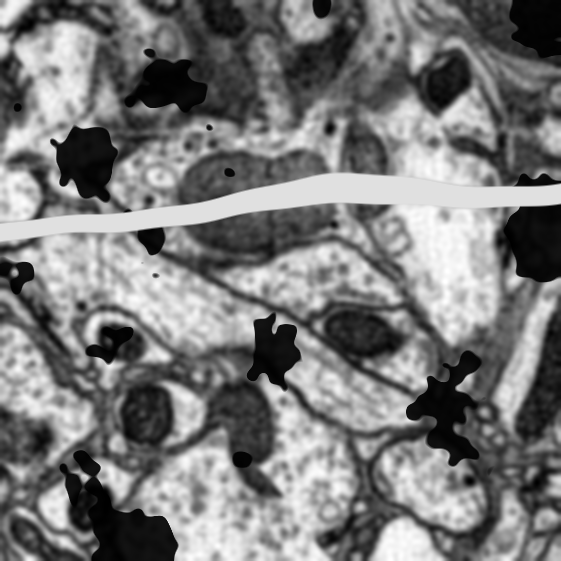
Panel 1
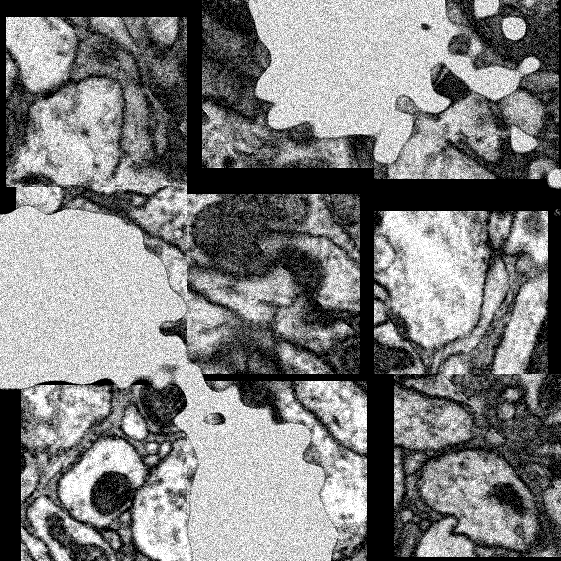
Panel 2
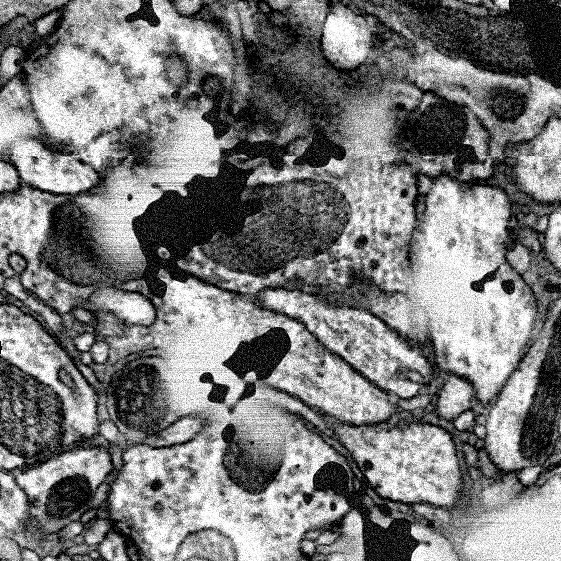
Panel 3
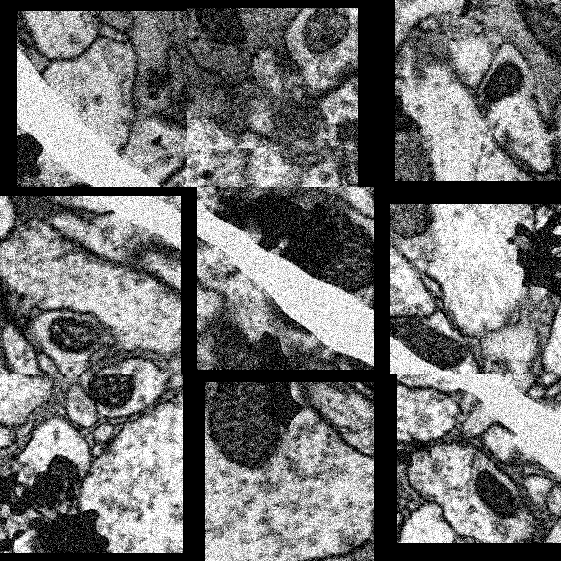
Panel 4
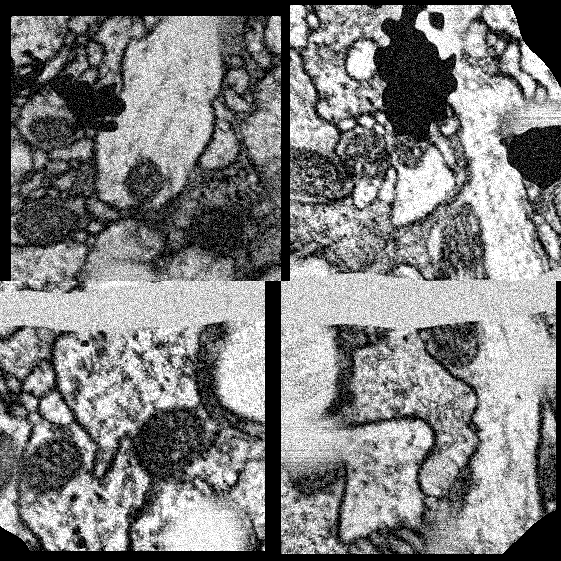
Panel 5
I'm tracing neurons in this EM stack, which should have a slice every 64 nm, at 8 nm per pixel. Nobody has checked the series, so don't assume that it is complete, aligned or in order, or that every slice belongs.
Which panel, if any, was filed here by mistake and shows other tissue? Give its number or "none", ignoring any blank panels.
5

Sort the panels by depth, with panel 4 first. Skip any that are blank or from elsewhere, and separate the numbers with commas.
4, 2, 1, 3

